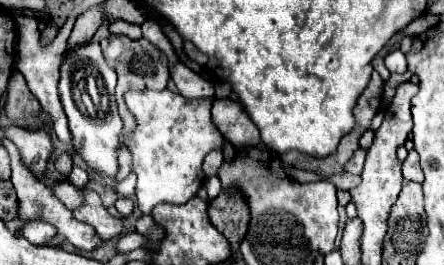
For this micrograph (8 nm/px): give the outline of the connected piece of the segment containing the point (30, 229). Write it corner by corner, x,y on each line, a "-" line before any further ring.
41,216
33,218
33,220
25,220
21,226
21,234
23,238
27,238
31,244
35,246
45,246
53,240
53,236
57,234
57,228
45,220
41,220

